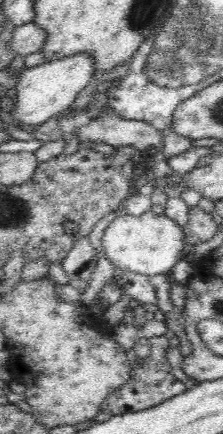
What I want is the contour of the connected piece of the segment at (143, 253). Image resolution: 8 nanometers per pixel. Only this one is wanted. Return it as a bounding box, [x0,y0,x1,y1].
[101,209,186,276]

